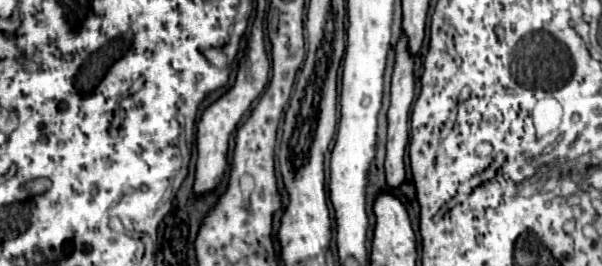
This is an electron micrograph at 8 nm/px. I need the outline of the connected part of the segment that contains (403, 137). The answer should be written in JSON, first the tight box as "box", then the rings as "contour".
{"box":[386,34,414,188],"contour":[[[406,34],[400,36],[396,44],[396,58],[392,70],[392,86],[390,86],[390,108],[388,108],[388,154],[386,154],[386,184],[396,188],[404,180],[404,152],[408,144],[408,116],[414,102],[414,54],[408,50]]]}

